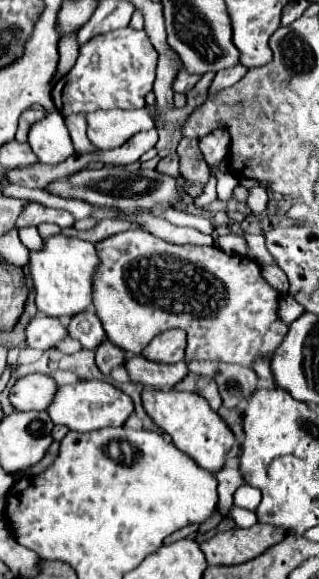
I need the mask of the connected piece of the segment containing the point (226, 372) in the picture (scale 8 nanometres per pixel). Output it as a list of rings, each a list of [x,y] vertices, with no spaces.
[[[189,362],[187,368],[195,374],[215,378],[225,408],[243,410],[245,398],[257,388],[257,374],[247,366],[225,362]]]

